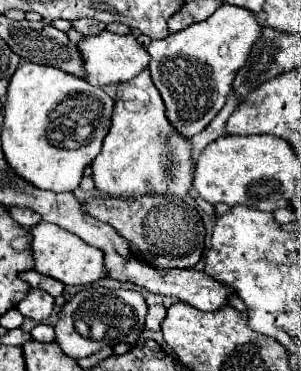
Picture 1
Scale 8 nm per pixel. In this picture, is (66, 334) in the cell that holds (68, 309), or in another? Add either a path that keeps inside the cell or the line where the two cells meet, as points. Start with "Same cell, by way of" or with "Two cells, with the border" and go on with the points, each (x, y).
Same cell, by way of (68, 322)

